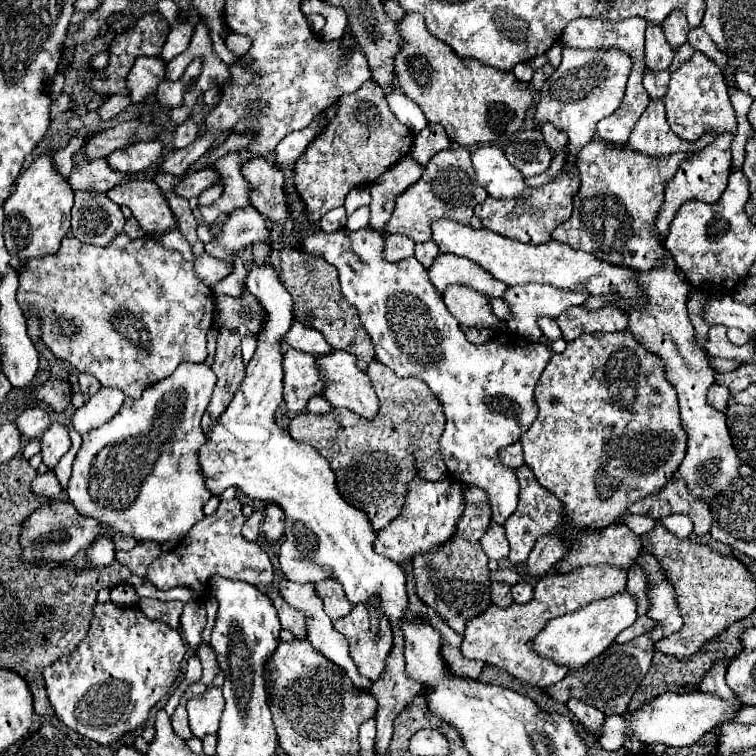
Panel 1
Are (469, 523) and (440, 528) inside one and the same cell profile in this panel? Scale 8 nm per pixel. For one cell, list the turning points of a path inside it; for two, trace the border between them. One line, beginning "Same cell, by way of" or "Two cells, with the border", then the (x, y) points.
Two cells, with the border (412, 559), (415, 555), (428, 553), (433, 549), (439, 548), (445, 541), (452, 539), (466, 500)

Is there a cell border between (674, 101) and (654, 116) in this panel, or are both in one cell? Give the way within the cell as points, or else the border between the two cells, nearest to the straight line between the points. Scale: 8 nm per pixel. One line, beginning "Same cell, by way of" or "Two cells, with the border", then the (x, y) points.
Two cells, with the border (662, 99), (665, 106), (665, 119), (668, 121), (670, 130), (678, 138), (685, 141), (685, 143), (697, 143), (702, 139), (703, 135), (717, 135)

